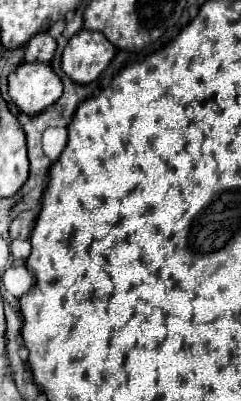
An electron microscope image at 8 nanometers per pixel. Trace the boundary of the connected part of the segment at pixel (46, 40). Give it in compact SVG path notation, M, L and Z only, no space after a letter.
M38 33L26 43L26 61L40 61L50 63L56 51L56 41L50 33Z

